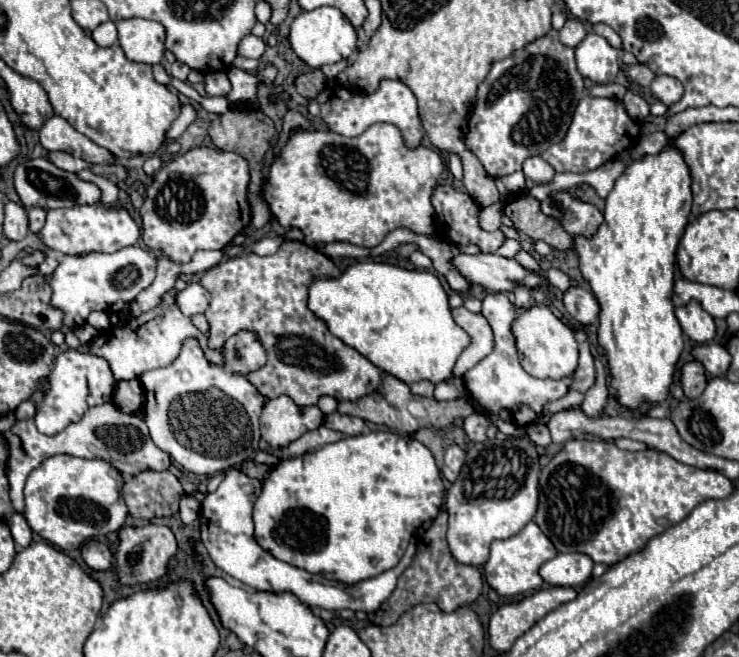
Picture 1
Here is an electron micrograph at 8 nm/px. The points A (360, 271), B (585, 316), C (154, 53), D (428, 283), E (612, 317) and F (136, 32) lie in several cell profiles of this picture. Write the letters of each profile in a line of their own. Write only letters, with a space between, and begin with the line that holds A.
A D
B
C F
E

